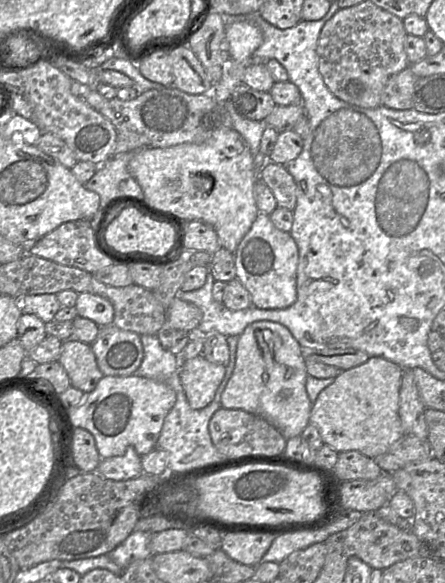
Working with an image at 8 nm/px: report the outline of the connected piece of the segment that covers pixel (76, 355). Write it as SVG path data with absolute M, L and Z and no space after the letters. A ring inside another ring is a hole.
M75 339L63 341L58 362L65 369L71 386L91 393L104 377L98 368L91 345Z

